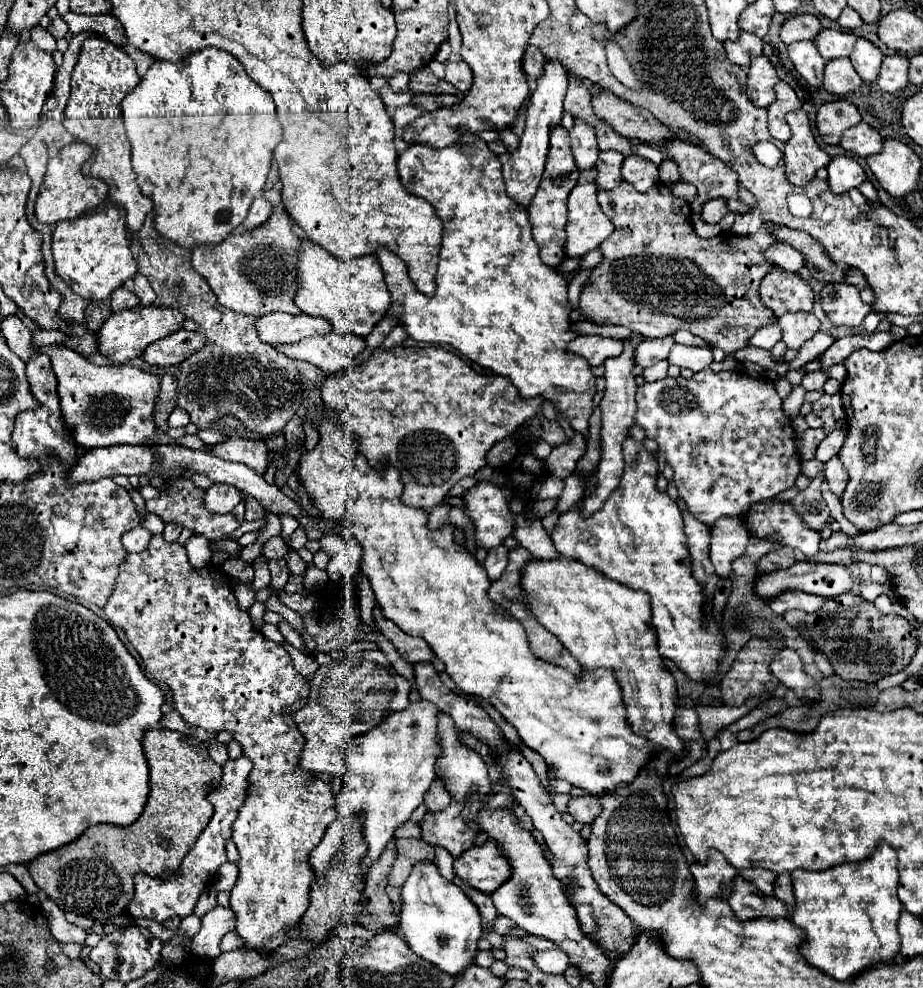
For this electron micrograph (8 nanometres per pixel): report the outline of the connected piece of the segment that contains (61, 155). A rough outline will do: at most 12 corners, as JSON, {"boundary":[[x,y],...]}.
{"boundary":[[84,142],[48,162],[34,212],[42,224],[74,220],[98,208],[106,184],[80,166]]}

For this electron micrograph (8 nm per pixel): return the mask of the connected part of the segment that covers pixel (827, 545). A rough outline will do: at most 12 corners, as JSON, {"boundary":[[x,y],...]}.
{"boundary":[[832,532],[820,550],[834,550],[850,542],[844,532]]}

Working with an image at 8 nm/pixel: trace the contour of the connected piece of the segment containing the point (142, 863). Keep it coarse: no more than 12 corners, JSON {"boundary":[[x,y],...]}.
{"boundary":[[150,728],[150,794],[28,864],[62,910],[124,914],[170,876],[214,814],[206,744]]}

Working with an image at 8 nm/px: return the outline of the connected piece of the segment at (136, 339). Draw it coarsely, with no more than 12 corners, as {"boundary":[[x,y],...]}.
{"boundary":[[136,306],[96,332],[98,352],[126,364],[182,328],[172,308]]}

